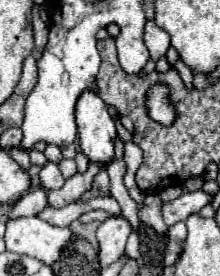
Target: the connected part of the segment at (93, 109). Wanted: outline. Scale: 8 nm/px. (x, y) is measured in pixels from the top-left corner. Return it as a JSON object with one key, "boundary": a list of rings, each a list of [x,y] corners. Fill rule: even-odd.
{"boundary":[[[84,92],[76,104],[80,150],[90,162],[112,164],[116,126],[98,92]]]}

